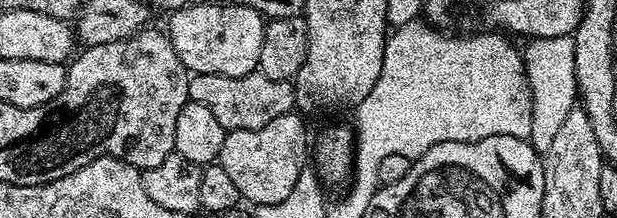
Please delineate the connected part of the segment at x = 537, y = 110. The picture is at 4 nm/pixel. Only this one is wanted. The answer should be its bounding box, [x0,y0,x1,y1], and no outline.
[523,36,578,155]

